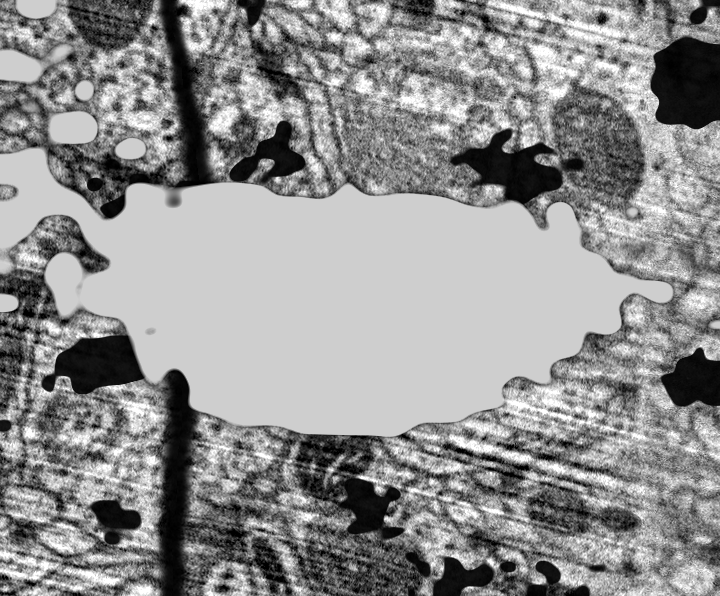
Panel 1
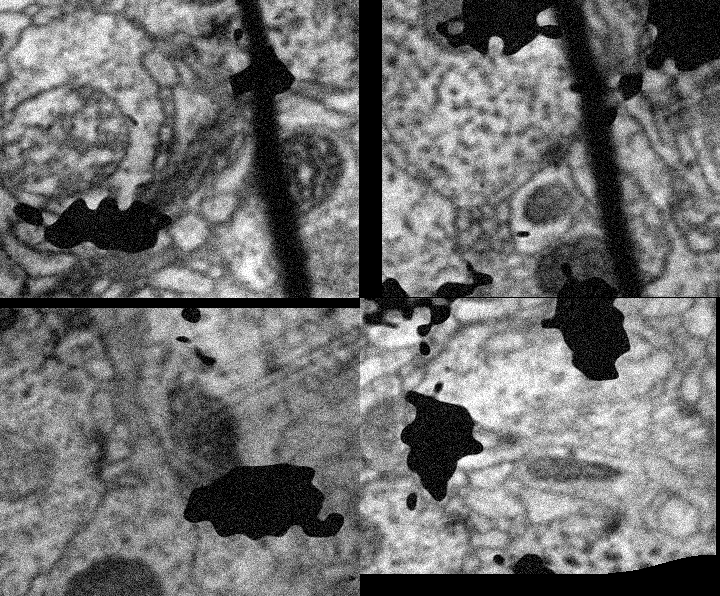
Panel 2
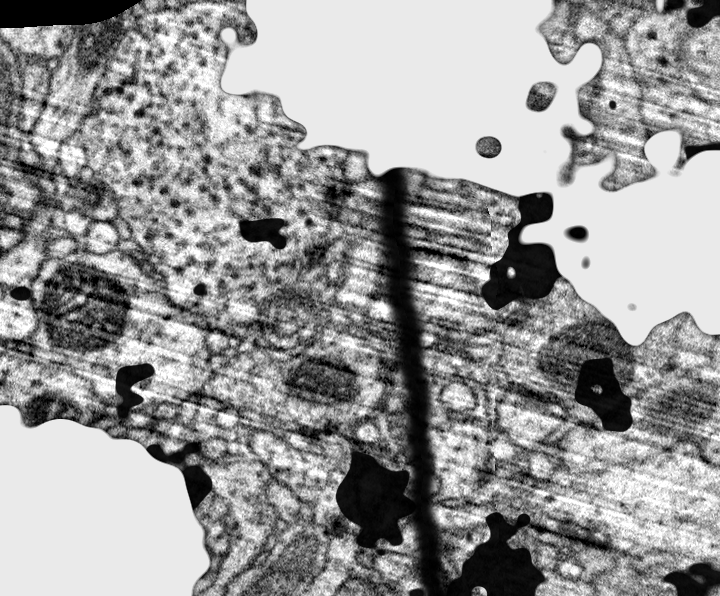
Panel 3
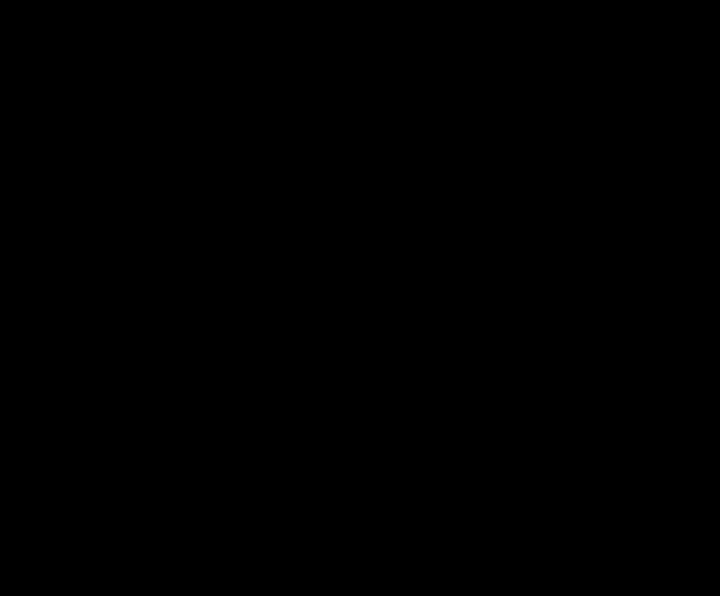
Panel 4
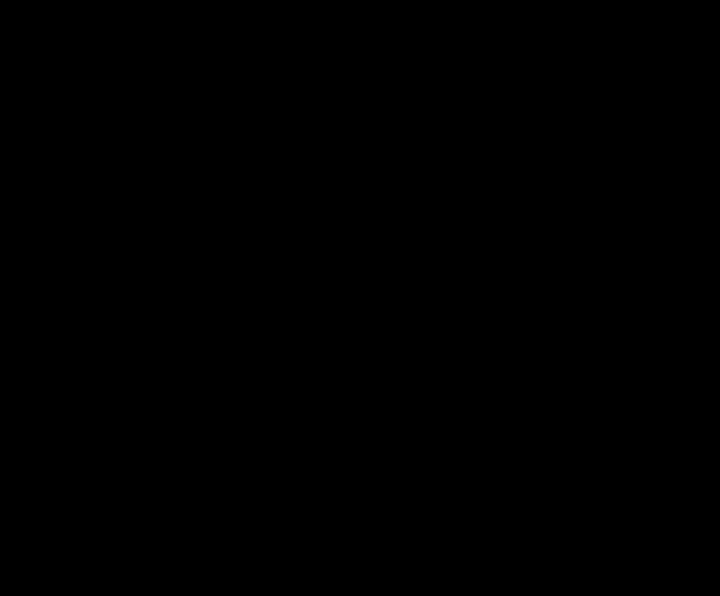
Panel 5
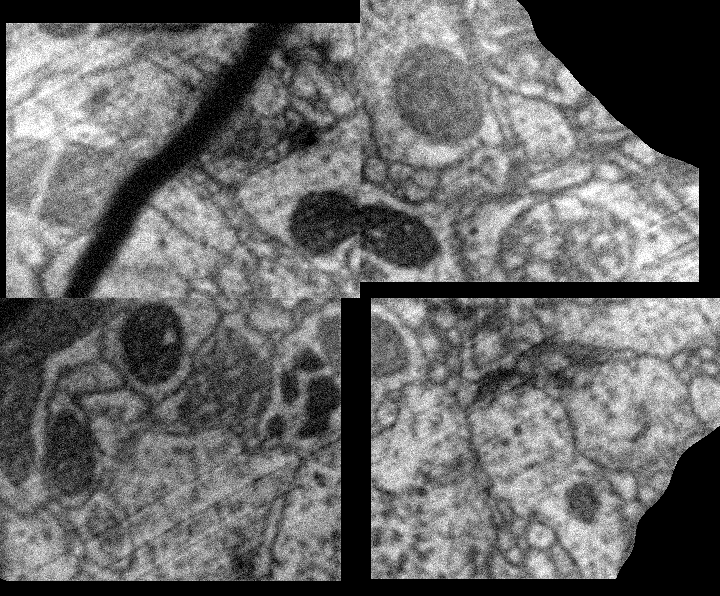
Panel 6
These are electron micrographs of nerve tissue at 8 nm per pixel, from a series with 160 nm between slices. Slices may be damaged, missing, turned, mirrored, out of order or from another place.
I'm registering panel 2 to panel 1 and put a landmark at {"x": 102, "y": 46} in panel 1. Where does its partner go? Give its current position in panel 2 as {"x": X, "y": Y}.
{"x": 448, "y": 56}

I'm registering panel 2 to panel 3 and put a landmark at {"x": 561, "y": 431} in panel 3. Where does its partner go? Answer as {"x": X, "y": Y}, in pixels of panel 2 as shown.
{"x": 460, "y": 332}

